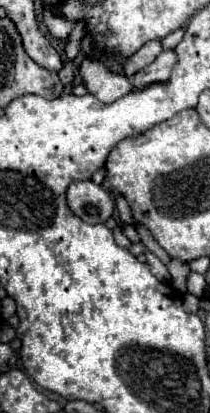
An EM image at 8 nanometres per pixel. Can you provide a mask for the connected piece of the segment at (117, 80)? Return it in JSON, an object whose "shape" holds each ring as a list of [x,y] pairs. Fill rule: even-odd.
{"shape":[[[95,59],[83,61],[81,77],[83,77],[89,93],[95,95],[103,103],[113,103],[133,91],[133,85],[125,75],[109,71],[105,65],[101,65]]]}

